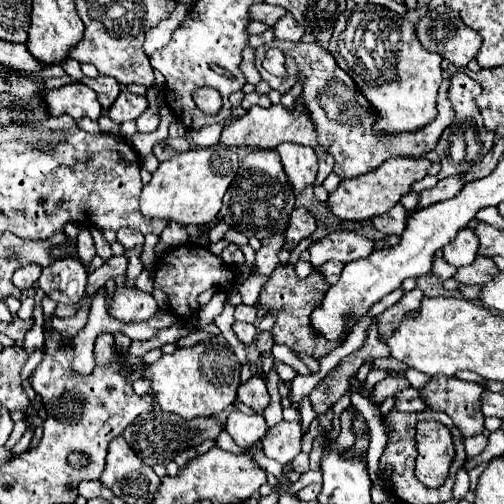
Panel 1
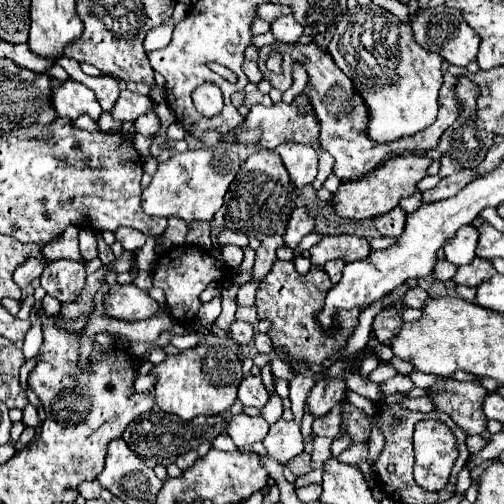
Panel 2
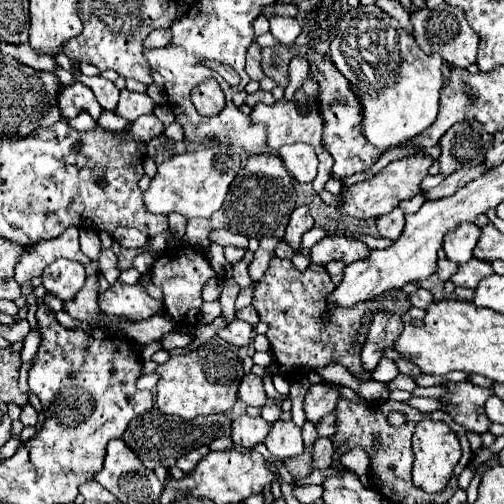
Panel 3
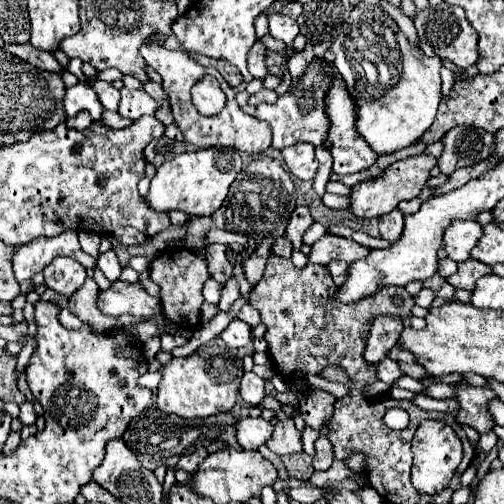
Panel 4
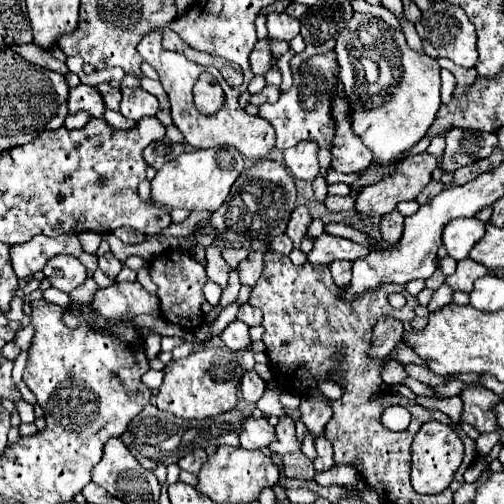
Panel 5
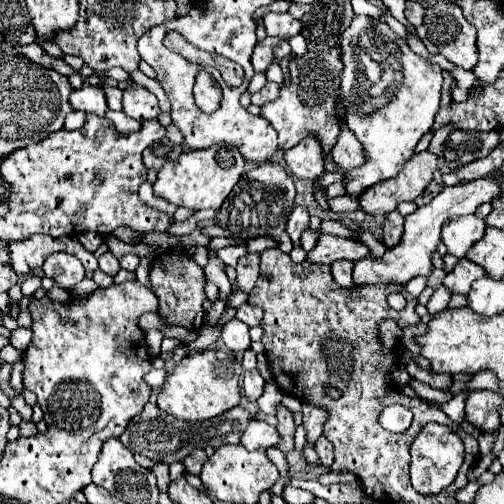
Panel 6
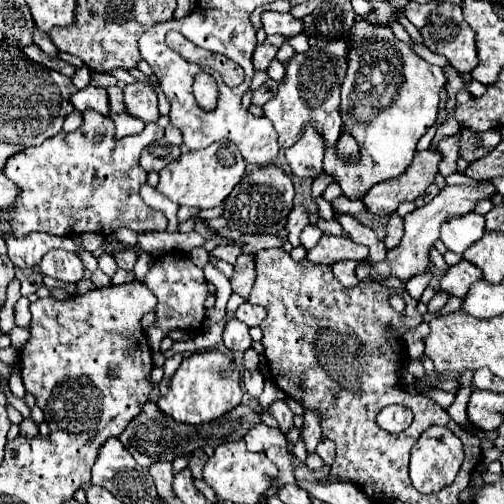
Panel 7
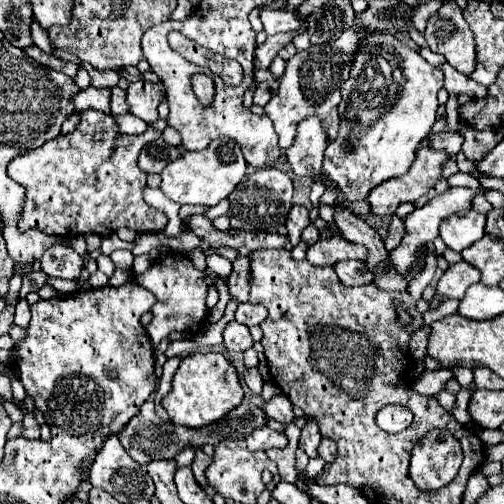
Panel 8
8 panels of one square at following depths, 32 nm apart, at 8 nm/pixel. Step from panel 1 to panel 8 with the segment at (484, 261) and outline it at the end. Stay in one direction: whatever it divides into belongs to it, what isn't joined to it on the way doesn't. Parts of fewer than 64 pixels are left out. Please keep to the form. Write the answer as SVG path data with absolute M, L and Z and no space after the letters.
M458 262L452 264L442 278L436 284L436 294L432 300L440 300L440 298L456 298L462 300L466 290L476 284L480 280L480 272L476 268L472 268L468 262Z

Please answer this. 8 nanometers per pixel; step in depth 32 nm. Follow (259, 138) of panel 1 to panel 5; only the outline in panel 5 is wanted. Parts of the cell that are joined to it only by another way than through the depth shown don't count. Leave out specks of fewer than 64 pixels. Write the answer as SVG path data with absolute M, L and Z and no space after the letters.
M326 52L326 54L314 54L310 58L306 58L298 70L292 72L294 76L294 84L290 90L282 92L276 104L262 104L258 116L268 120L272 124L272 128L276 130L276 148L286 150L296 146L302 140L314 140L320 146L320 166L322 172L320 176L314 180L314 194L316 200L324 204L326 200L326 172L328 172L328 164L330 164L330 148L336 136L336 122L332 118L332 98L338 86L338 62L334 52Z

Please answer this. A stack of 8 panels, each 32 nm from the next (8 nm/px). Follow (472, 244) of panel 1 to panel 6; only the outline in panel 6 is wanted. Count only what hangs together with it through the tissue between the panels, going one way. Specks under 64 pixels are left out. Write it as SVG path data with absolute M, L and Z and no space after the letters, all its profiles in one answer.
M460 216L452 218L442 226L442 242L446 244L448 252L464 258L468 248L484 236L486 224L480 216Z

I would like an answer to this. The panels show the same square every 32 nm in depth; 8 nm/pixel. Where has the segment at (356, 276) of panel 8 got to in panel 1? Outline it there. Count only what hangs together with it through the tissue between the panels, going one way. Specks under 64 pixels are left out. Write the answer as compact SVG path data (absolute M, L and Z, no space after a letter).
M338 260L324 262L322 266L318 266L318 270L324 272L324 276L326 276L326 280L328 280L330 284L336 284L336 282L340 280L340 272L342 272L342 268L344 268L344 264L338 262Z

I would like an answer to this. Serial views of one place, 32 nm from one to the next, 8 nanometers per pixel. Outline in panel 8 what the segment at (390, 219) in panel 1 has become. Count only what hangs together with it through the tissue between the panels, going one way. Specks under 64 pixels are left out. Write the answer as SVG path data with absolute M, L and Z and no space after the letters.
M392 218L392 222L390 222L390 234L388 234L388 238L386 238L386 250L388 252L392 252L400 242L402 242L402 238L406 236L406 228L404 228L404 222L400 220L400 218Z

